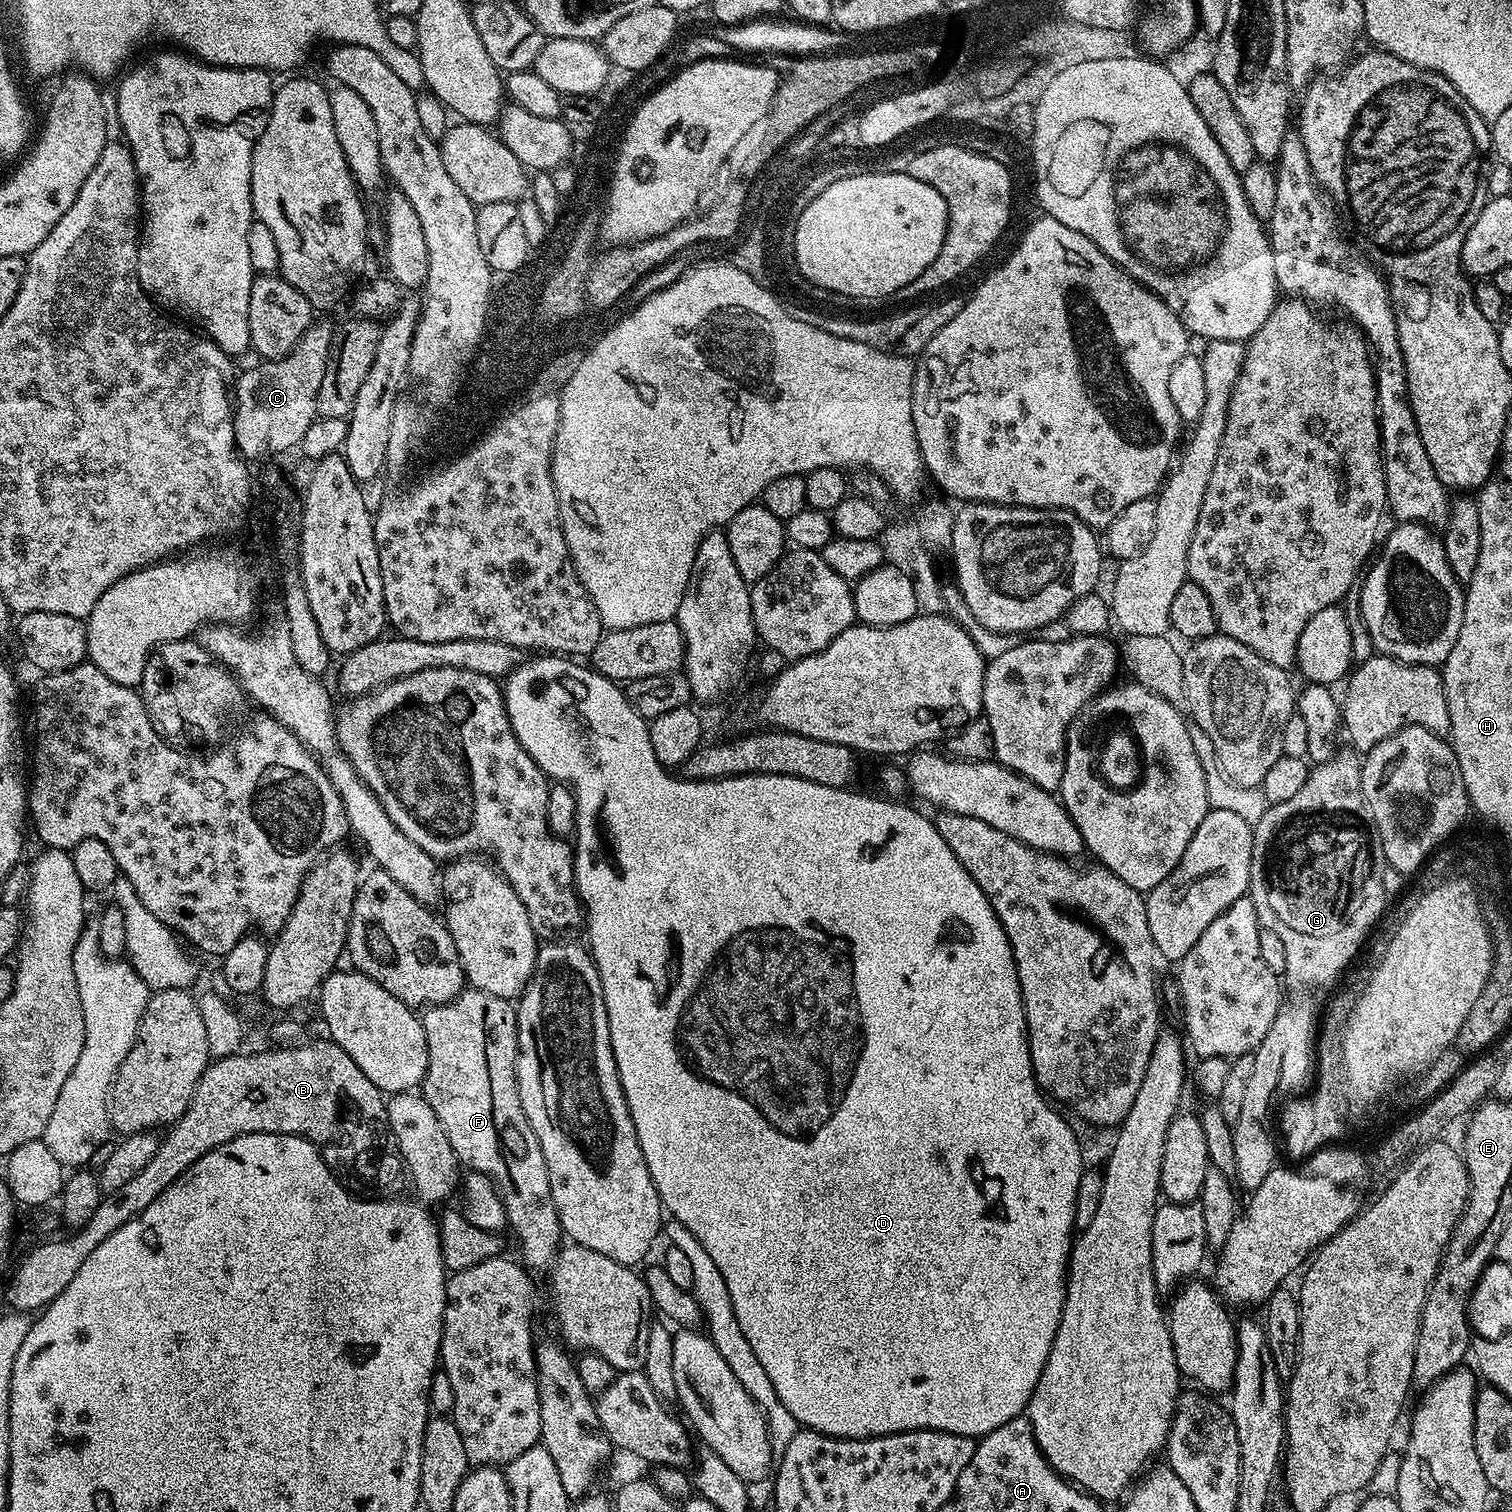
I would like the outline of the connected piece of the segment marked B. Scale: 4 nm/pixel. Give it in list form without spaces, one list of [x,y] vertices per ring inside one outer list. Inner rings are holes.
[[[330,1038],[324,1040],[312,1040],[309,1044],[305,1042],[296,1042],[291,1046],[271,1046],[265,1052],[248,1052],[243,1054],[235,1054],[213,1059],[205,1068],[202,1078],[196,1084],[196,1089],[192,1095],[190,1106],[180,1116],[175,1124],[167,1129],[168,1132],[162,1136],[158,1150],[154,1154],[154,1158],[150,1158],[150,1162],[146,1162],[142,1174],[138,1174],[138,1178],[130,1178],[130,1182],[126,1182],[126,1186],[118,1186],[118,1190],[101,1195],[98,1202],[98,1210],[94,1210],[94,1214],[90,1218],[90,1222],[86,1222],[86,1226],[75,1229],[65,1240],[52,1240],[56,1238],[48,1238],[45,1244],[40,1244],[37,1248],[32,1248],[20,1260],[20,1265],[12,1272],[12,1277],[8,1280],[8,1285],[4,1288],[4,1300],[9,1305],[9,1309],[15,1310],[21,1314],[36,1314],[48,1307],[50,1302],[54,1302],[54,1298],[58,1298],[58,1294],[62,1294],[62,1290],[66,1290],[66,1286],[70,1286],[70,1282],[74,1279],[74,1274],[78,1274],[78,1270],[82,1267],[82,1262],[86,1262],[86,1258],[90,1258],[90,1254],[94,1254],[94,1250],[98,1250],[98,1246],[102,1246],[102,1242],[106,1242],[106,1238],[110,1238],[110,1234],[114,1234],[114,1230],[119,1230],[121,1226],[126,1226],[126,1222],[130,1222],[138,1214],[142,1214],[142,1210],[146,1210],[146,1206],[150,1206],[150,1202],[154,1202],[154,1198],[158,1198],[158,1194],[162,1194],[162,1190],[166,1190],[166,1186],[173,1184],[178,1177],[181,1176],[190,1166],[194,1166],[194,1162],[198,1162],[198,1158],[202,1158],[210,1150],[214,1150],[218,1146],[222,1146],[226,1142],[230,1142],[239,1136],[246,1134],[254,1134],[255,1132],[265,1132],[266,1134],[286,1134],[287,1136],[303,1136],[305,1140],[315,1144],[320,1150],[320,1156],[328,1163],[328,1168],[332,1171],[332,1175],[344,1185],[345,1188],[356,1194],[372,1194],[377,1188],[379,1195],[384,1198],[392,1198],[397,1195],[396,1192],[403,1184],[406,1184],[406,1169],[404,1160],[400,1157],[400,1147],[396,1145],[396,1140],[392,1136],[392,1127],[388,1121],[388,1106],[386,1103],[385,1093],[380,1091],[378,1086],[374,1086],[374,1082],[370,1082],[370,1078],[366,1078],[366,1074],[362,1074],[362,1070],[358,1070],[354,1058],[350,1058],[350,1054],[346,1054],[346,1050],[342,1050],[342,1046],[335,1044]]]

